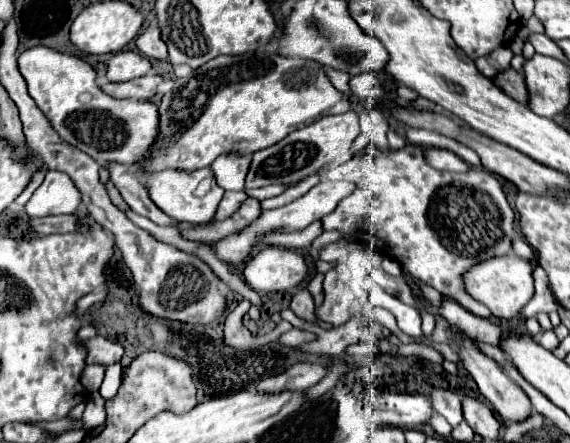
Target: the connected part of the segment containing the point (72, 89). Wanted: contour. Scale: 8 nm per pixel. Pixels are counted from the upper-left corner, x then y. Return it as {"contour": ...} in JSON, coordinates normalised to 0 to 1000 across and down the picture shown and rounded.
{"contour":[[[60,104],[32,126],[32,153],[49,190],[49,212],[81,257],[95,293],[168,366],[232,370],[256,361],[277,312],[281,253],[263,226],[204,226],[175,208],[168,163],[144,131],[81,104]]]}

